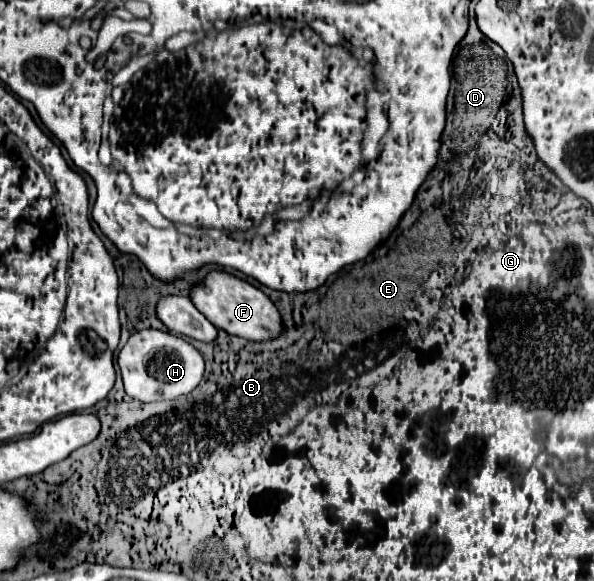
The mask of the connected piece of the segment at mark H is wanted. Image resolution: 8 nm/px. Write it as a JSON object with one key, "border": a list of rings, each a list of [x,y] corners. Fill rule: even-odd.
{"border":[[[143,329],[129,337],[119,353],[119,369],[125,383],[125,393],[137,401],[169,401],[191,393],[203,379],[205,361],[201,353],[183,337],[175,337],[157,329]]]}

